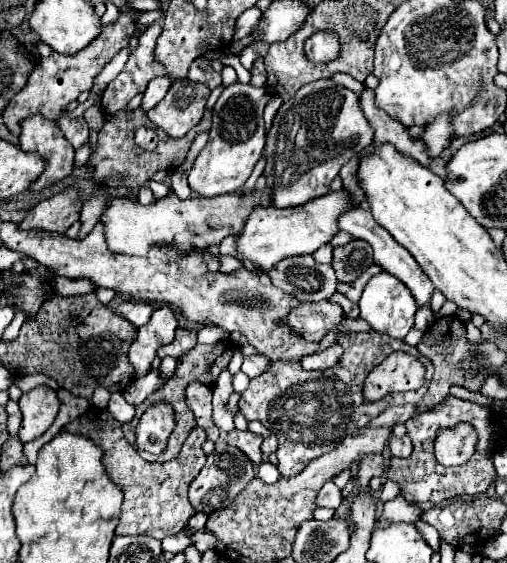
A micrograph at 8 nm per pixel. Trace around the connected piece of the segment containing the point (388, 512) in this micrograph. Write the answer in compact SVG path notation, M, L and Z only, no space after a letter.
M397 495L393 501L387 501L380 517L375 523L375 529L389 527L389 523L413 523L421 520L423 510L414 504L407 503L401 495Z

